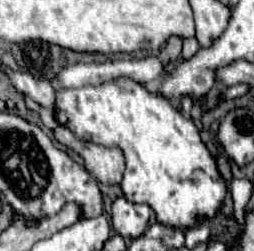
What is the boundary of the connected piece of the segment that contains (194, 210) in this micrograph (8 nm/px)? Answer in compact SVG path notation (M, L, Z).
M119 77L115 81L97 87L61 89L57 91L55 107L67 115L67 127L83 141L95 141L105 147L119 147L125 155L125 177L121 181L121 191L127 201L147 203L161 225L199 225L205 219L213 219L223 207L227 195L227 185L217 171L215 159L201 141L201 135L191 119L185 119L169 99L149 93L143 85L129 77Z

